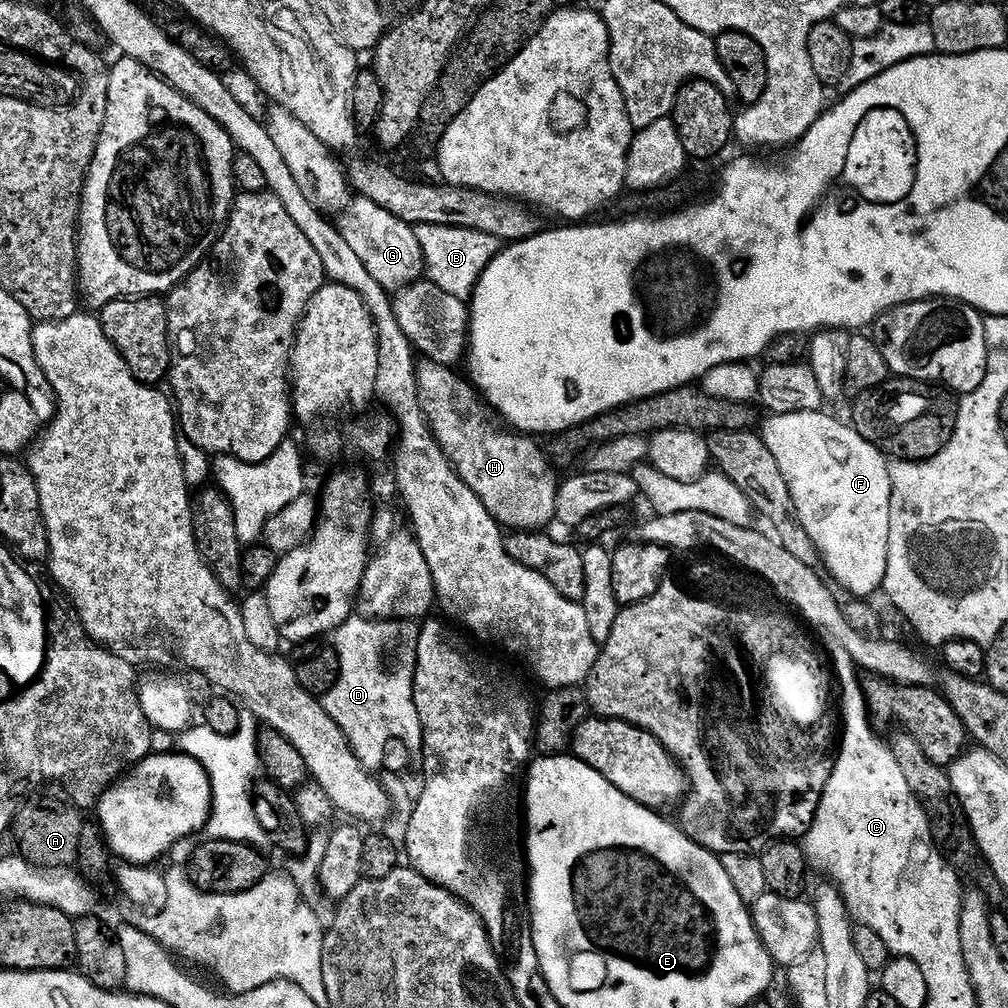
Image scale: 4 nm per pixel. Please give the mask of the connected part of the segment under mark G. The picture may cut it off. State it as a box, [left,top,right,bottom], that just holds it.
[346,199,426,290]

